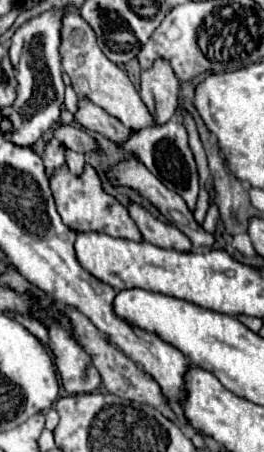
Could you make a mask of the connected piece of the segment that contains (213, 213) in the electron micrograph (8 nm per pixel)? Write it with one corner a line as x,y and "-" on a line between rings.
211,203
207,215
205,215
205,221
203,221
203,227
205,231
215,231
215,223
219,219
219,207
215,207
215,203

